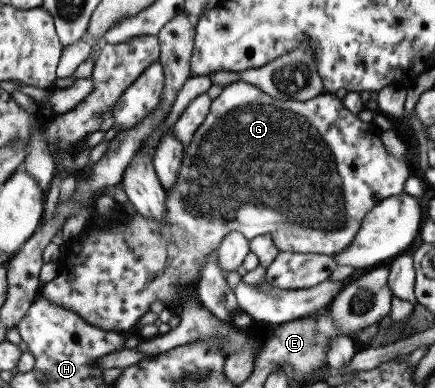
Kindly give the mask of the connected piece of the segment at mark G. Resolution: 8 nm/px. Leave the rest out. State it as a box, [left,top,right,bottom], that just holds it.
[39,80,410,332]

